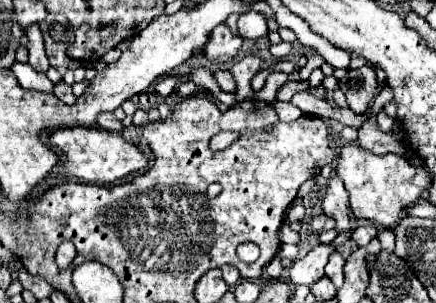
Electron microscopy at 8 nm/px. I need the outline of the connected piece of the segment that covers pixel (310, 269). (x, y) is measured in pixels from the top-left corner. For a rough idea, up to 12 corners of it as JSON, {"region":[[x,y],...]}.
{"region":[[353,231],[330,244],[314,246],[290,266],[290,282],[310,286],[320,280],[328,256],[350,240]]}

